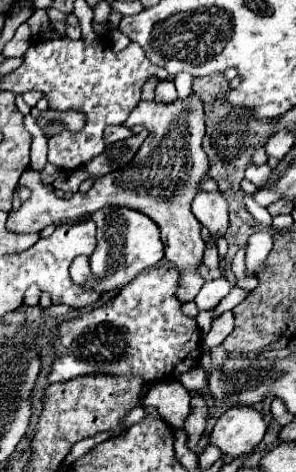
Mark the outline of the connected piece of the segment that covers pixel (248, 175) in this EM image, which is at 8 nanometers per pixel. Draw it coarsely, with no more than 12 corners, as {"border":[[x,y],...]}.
{"border":[[253,163],[245,171],[245,179],[257,187],[271,175],[271,167],[255,167]]}

